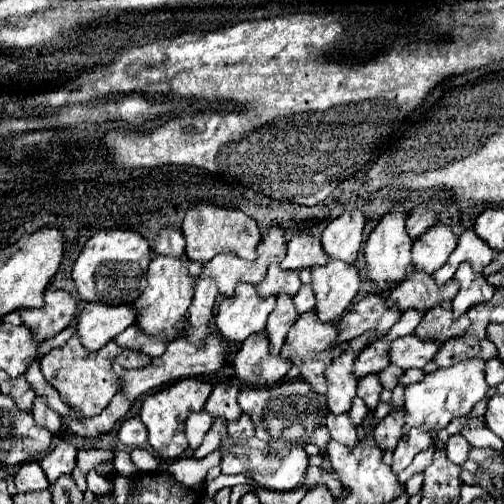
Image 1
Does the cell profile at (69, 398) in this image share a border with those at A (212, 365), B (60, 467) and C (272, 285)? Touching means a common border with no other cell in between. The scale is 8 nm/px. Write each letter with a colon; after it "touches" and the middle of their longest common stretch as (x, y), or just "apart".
A: touches (128, 369)
B: apart
C: apart

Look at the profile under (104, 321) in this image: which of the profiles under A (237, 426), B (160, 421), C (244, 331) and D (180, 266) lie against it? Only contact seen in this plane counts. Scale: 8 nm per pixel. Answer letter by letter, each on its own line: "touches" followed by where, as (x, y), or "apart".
A: apart
B: apart
C: apart
D: touches (137, 311)

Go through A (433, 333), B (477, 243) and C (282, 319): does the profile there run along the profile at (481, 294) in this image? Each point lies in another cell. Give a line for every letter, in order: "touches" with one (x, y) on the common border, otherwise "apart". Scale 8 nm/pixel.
A: touches (452, 312)
B: touches (471, 267)
C: apart

